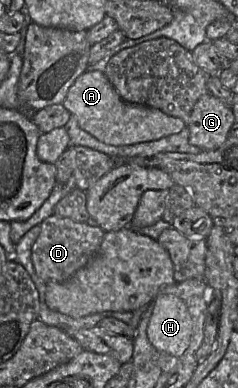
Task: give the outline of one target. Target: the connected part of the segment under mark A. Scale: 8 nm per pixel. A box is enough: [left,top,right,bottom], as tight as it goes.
[62,70,186,146]

